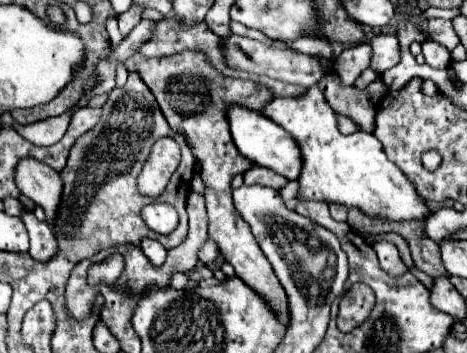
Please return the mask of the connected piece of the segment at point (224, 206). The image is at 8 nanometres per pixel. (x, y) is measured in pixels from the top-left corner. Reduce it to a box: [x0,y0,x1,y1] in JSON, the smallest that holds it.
[127,52,287,324]

